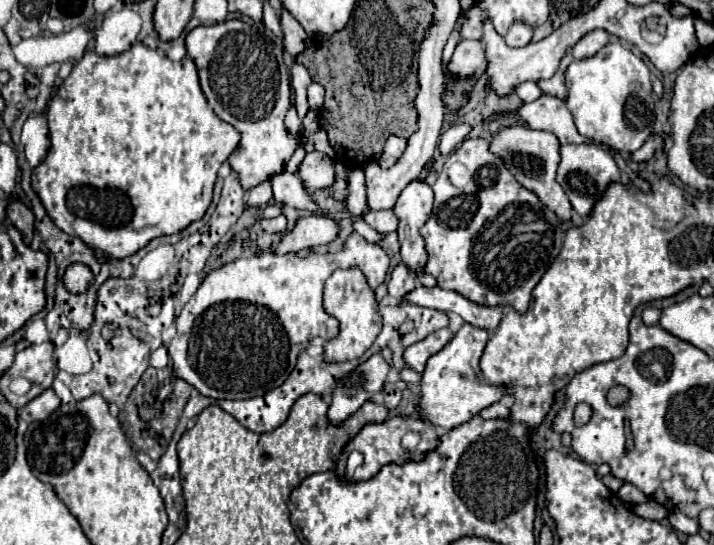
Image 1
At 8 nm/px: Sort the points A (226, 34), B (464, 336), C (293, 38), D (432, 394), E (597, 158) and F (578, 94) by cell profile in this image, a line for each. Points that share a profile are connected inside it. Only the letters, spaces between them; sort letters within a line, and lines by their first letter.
A
B D
C
E
F

